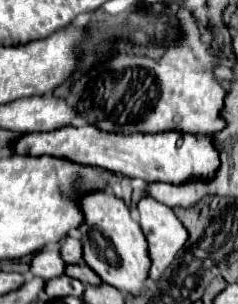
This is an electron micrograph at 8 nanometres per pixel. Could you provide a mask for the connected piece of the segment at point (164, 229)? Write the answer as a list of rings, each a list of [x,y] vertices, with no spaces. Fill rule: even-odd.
[[[144,197],[140,199],[136,209],[140,209],[140,225],[146,235],[148,255],[152,261],[148,277],[158,279],[182,249],[188,235],[180,219],[176,219],[174,211],[164,203]]]

